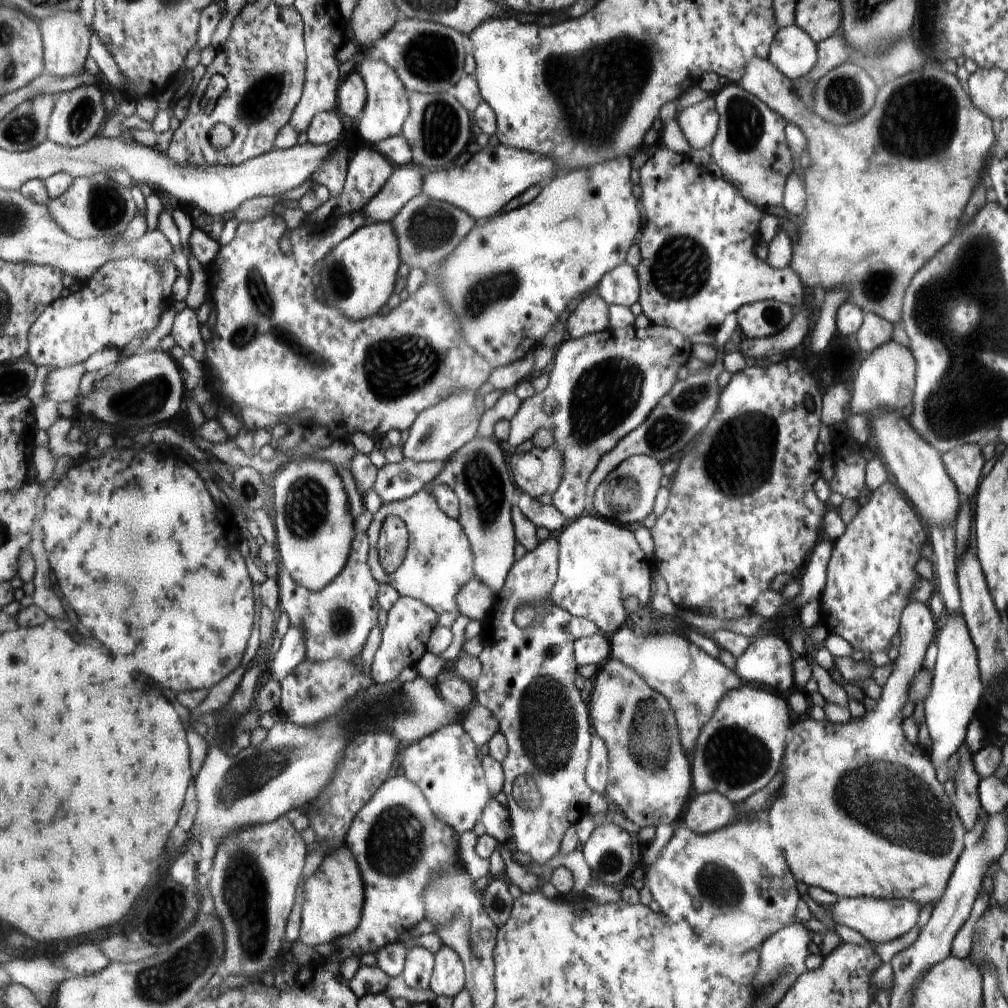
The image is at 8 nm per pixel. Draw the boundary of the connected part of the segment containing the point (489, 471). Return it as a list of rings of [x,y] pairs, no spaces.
[[[475,438],[465,444],[463,450],[457,450],[443,468],[443,482],[453,488],[461,500],[461,518],[459,522],[467,530],[475,550],[475,578],[489,584],[497,594],[507,586],[507,578],[517,562],[519,538],[515,532],[515,502],[523,494],[513,480],[511,466],[505,462],[505,454],[499,448],[495,438]]]

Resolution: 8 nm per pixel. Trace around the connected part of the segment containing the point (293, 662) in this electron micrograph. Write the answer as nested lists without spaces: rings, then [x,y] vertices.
[[[289,628],[281,640],[281,648],[269,662],[271,676],[281,684],[307,660],[307,634],[301,628]]]

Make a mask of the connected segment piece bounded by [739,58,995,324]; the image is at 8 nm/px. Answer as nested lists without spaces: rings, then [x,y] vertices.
[[[761,58],[751,60],[745,68],[745,74],[743,74],[739,86],[745,88],[747,92],[751,92],[753,96],[757,96],[759,100],[763,100],[763,104],[767,104],[779,116],[783,116],[787,120],[787,124],[799,126],[803,130],[805,140],[807,140],[807,154],[809,154],[811,164],[801,172],[803,174],[803,184],[805,184],[805,200],[803,200],[801,226],[795,230],[797,238],[791,242],[793,254],[791,254],[789,268],[799,276],[801,284],[807,284],[805,288],[813,290],[815,286],[821,286],[825,292],[843,290],[847,294],[845,302],[851,302],[851,304],[859,306],[865,314],[877,314],[879,318],[883,318],[891,324],[899,322],[901,316],[903,316],[903,296],[905,296],[913,276],[937,254],[939,248],[947,246],[959,230],[959,222],[961,222],[963,212],[969,204],[969,198],[975,192],[975,188],[979,188],[981,176],[983,176],[985,168],[989,166],[991,146],[995,142],[995,122],[991,122],[983,112],[979,112],[971,104],[969,94],[963,92],[961,84],[957,82],[957,78],[953,74],[949,74],[943,68],[937,68],[937,66],[923,66],[919,72],[909,72],[909,74],[899,76],[895,80],[885,80],[885,84],[879,88],[879,96],[875,100],[875,106],[861,120],[857,120],[853,124],[847,124],[847,126],[829,124],[823,118],[819,118],[813,110],[809,110],[803,104],[801,96],[795,92],[793,82],[789,78],[785,78],[769,60],[761,60]]]

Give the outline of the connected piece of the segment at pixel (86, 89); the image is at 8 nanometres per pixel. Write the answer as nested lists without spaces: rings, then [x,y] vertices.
[[[79,86],[71,92],[63,92],[57,96],[57,104],[55,104],[55,112],[51,116],[51,124],[49,124],[49,140],[67,146],[67,148],[81,148],[85,144],[89,144],[91,140],[95,140],[107,118],[111,116],[109,110],[105,110],[103,104],[103,92],[99,86]]]

